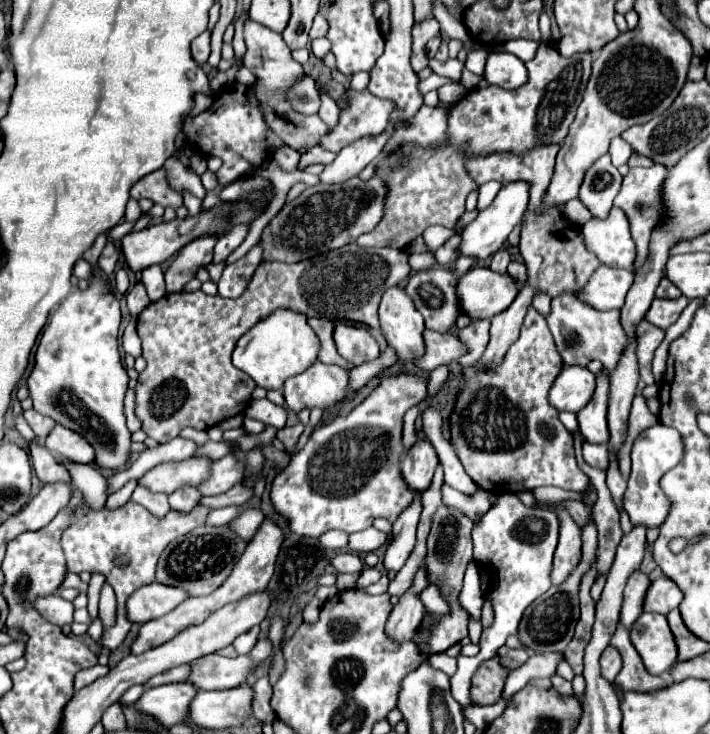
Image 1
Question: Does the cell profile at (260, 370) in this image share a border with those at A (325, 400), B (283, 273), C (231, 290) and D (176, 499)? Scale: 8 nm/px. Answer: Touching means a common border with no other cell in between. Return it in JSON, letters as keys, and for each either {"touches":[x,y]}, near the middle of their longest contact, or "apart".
{"A":{"touches":[298,374]},"B":{"touches":[251,328]},"C":"apart","D":"apart"}

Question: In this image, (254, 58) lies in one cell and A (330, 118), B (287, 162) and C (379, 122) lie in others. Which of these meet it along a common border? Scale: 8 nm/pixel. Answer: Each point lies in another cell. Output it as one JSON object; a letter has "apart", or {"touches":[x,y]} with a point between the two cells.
{"A":{"touches":[323,121]},"B":{"touches":[291,147]},"C":{"touches":[323,136]}}

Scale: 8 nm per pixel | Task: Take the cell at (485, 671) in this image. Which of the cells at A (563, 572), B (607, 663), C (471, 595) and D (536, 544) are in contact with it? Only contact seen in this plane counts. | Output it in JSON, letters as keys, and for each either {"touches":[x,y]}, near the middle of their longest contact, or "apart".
{"A":"apart","B":"apart","C":"apart","D":{"touches":[471,677]}}

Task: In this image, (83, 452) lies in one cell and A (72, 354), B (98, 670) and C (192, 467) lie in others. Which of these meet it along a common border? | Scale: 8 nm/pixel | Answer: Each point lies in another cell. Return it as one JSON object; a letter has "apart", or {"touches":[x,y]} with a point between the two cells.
{"A":{"touches":[81,436]},"B":"apart","C":"apart"}

